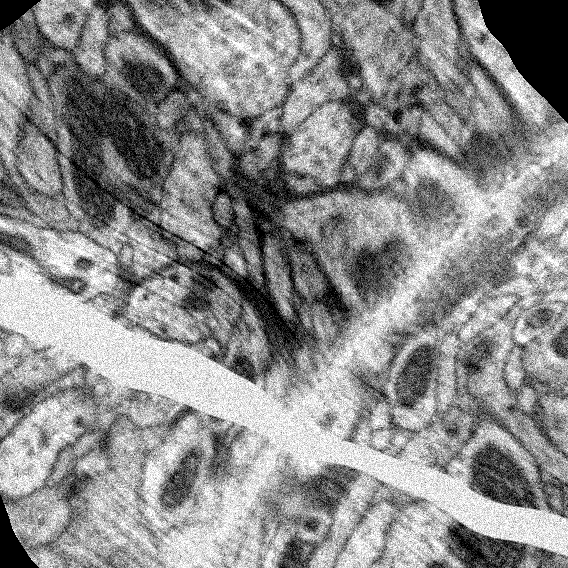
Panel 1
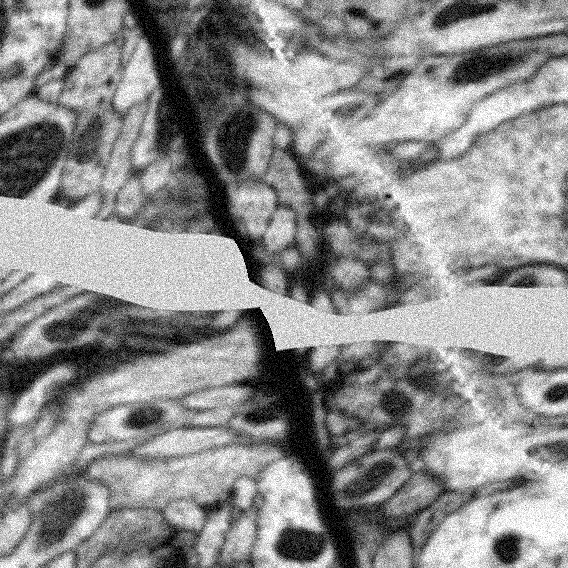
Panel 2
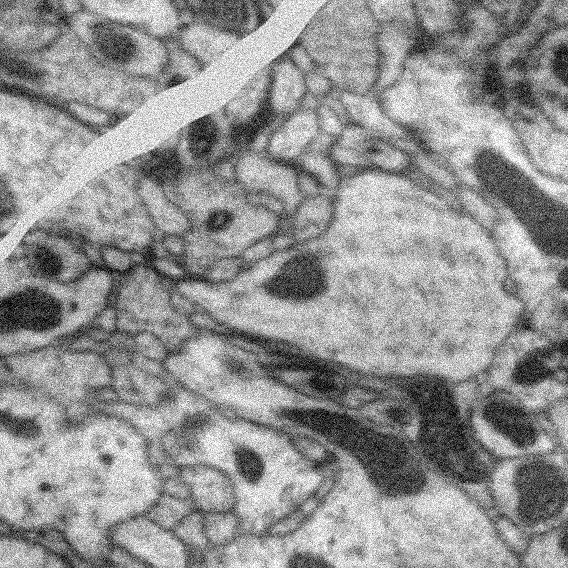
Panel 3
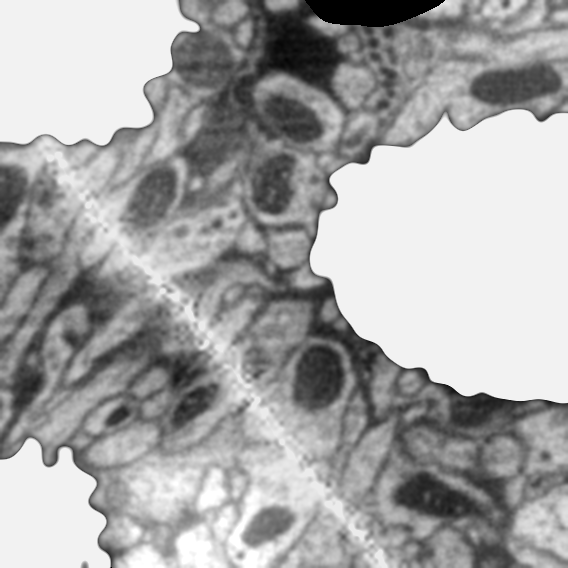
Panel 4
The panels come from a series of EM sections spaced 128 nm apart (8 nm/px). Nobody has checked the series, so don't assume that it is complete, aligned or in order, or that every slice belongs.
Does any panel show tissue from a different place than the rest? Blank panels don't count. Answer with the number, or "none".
none

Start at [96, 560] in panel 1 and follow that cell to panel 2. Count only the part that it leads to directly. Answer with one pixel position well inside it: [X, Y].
[205, 477]

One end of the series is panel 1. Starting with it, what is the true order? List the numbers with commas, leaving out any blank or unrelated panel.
1, 4, 2, 3

